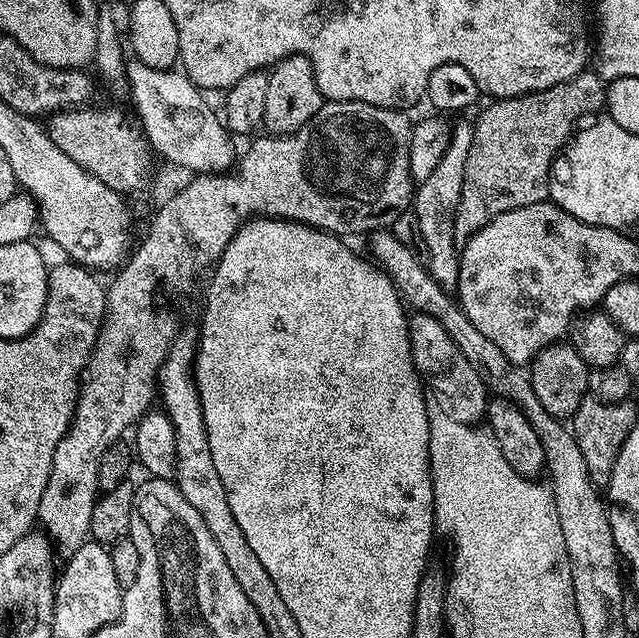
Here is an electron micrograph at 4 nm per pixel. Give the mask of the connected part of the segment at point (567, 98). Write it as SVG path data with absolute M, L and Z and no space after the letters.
M595 71L581 72L573 79L557 83L557 87L549 87L545 91L492 100L491 106L473 121L473 143L465 163L465 183L455 216L456 242L466 243L478 229L497 219L497 215L505 215L505 211L548 200L547 184L553 159L571 140L581 118L588 113L600 112L606 103L607 85Z

